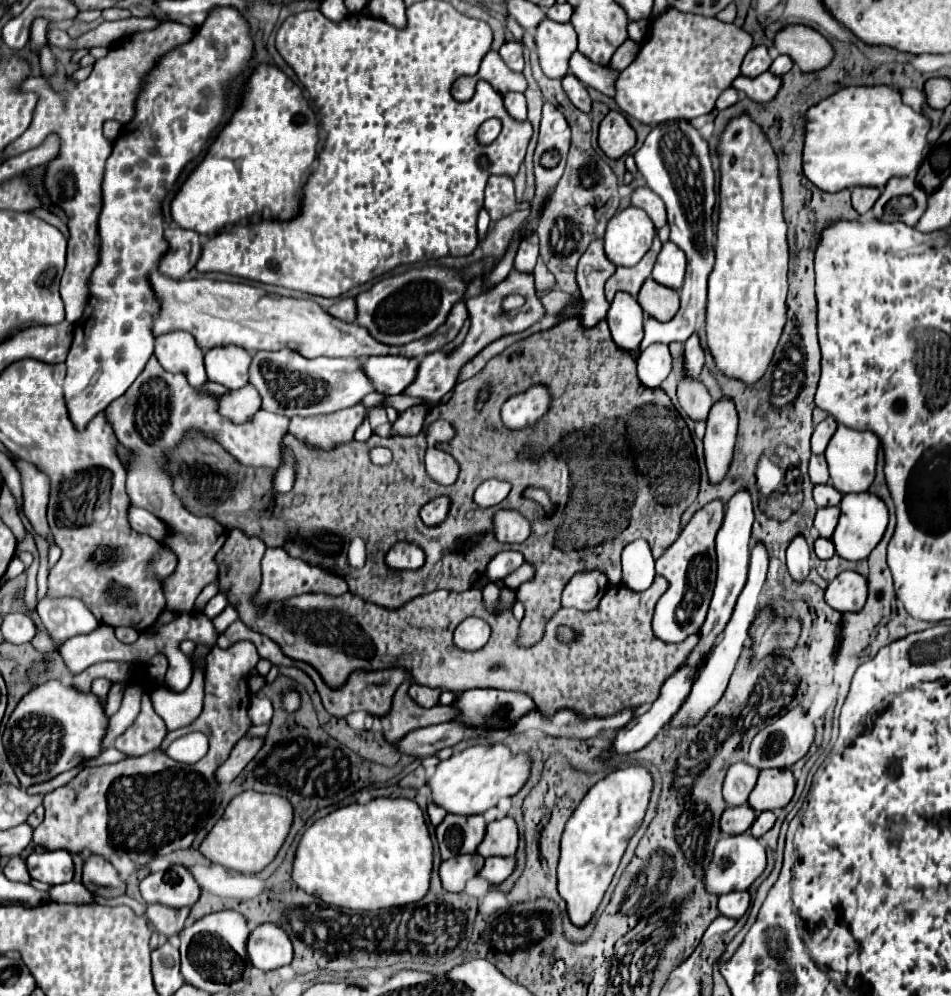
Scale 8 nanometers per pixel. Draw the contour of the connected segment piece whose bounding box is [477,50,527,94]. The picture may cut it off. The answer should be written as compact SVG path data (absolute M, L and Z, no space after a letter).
M489 50L485 54L481 62L481 72L477 76L483 80L489 80L495 86L495 90L499 90L501 94L509 92L511 88L527 88L525 76L509 70L495 50Z

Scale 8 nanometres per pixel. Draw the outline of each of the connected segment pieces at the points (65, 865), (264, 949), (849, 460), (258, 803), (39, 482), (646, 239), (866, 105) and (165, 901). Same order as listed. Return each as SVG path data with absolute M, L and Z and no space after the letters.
M67 850L31 852L27 856L27 868L31 878L47 884L63 884L73 880L73 862Z
M263 924L257 926L249 940L247 940L247 952L251 958L251 964L261 970L275 970L281 966L287 966L293 960L293 948L291 940L279 926Z
M839 424L837 432L833 434L827 450L825 450L825 458L829 464L829 474L831 474L831 484L841 492L841 494L849 494L849 492L865 492L869 490L869 486L875 480L875 468L877 468L877 452L879 452L879 438L871 432L859 432L859 430L851 430L843 424Z
M247 790L237 794L225 808L223 816L213 824L213 828L203 838L199 852L215 864L221 864L229 870L241 874L257 874L261 872L281 848L289 828L293 822L291 804L285 798L275 794L259 794L255 790Z
M17 460L15 466L21 470L23 478L23 512L33 526L33 532L45 540L51 540L53 534L47 524L47 500L49 500L49 478L43 476L33 464Z
M629 206L625 210L619 210L609 220L607 230L605 230L605 238L603 238L605 240L605 254L615 266L635 266L649 250L653 236L655 236L655 226L653 226L651 218L647 216L647 212L641 208Z
M849 86L821 100L807 112L803 170L825 192L855 186L883 188L889 178L915 176L931 122L901 102L901 92L891 86Z
M183 866L151 872L141 880L139 890L147 906L161 904L179 910L185 906L193 906L199 900L199 886Z

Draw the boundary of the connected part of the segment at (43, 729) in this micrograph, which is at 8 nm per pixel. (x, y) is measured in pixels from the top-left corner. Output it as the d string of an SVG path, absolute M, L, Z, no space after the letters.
M59 680L33 686L15 706L3 732L3 746L21 786L45 782L71 770L83 758L95 758L101 752L101 738L107 730L103 706L89 692L77 692Z

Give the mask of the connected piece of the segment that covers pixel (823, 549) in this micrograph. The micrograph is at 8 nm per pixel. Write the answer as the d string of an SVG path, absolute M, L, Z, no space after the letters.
M817 538L813 548L815 548L817 558L821 558L821 560L829 560L829 558L835 554L835 546L833 546L833 542L827 540L827 538Z

